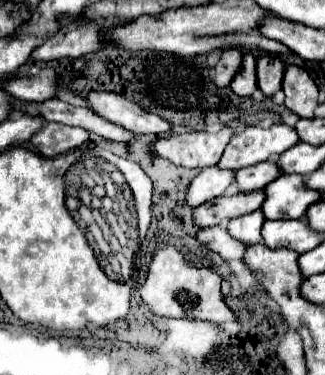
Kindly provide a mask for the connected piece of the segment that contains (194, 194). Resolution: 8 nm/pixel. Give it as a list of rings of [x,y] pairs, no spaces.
[[[209,167],[191,181],[187,191],[187,205],[195,209],[215,197],[221,197],[231,183],[233,183],[233,171]]]

